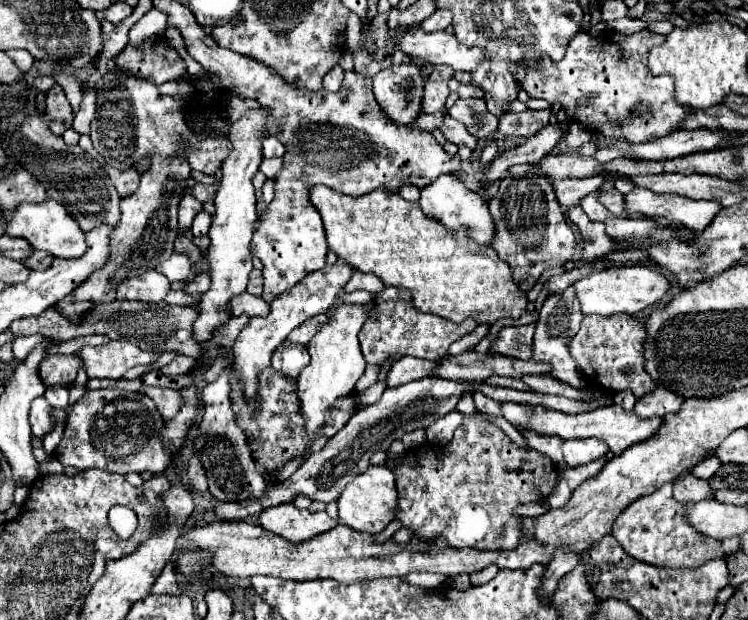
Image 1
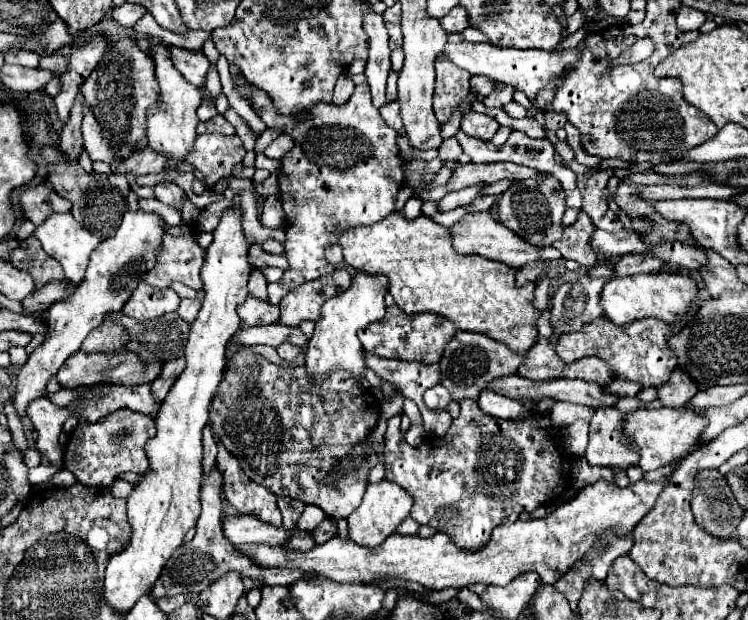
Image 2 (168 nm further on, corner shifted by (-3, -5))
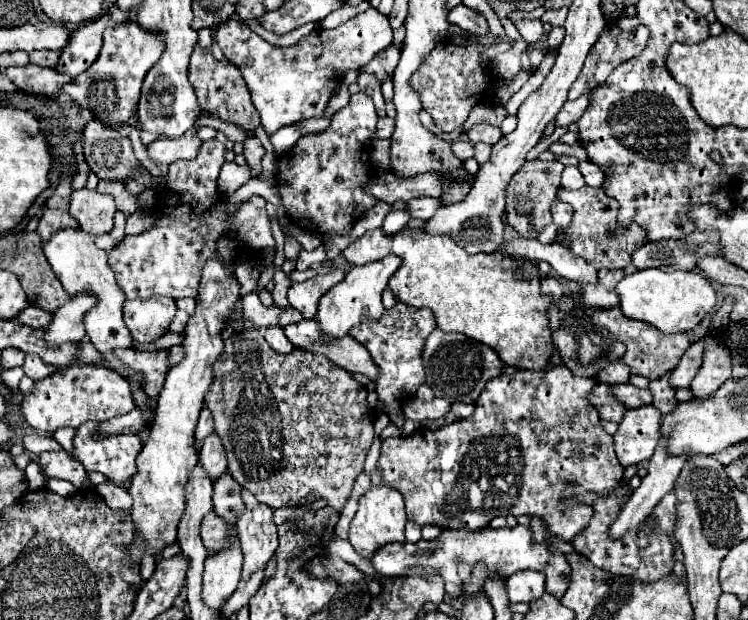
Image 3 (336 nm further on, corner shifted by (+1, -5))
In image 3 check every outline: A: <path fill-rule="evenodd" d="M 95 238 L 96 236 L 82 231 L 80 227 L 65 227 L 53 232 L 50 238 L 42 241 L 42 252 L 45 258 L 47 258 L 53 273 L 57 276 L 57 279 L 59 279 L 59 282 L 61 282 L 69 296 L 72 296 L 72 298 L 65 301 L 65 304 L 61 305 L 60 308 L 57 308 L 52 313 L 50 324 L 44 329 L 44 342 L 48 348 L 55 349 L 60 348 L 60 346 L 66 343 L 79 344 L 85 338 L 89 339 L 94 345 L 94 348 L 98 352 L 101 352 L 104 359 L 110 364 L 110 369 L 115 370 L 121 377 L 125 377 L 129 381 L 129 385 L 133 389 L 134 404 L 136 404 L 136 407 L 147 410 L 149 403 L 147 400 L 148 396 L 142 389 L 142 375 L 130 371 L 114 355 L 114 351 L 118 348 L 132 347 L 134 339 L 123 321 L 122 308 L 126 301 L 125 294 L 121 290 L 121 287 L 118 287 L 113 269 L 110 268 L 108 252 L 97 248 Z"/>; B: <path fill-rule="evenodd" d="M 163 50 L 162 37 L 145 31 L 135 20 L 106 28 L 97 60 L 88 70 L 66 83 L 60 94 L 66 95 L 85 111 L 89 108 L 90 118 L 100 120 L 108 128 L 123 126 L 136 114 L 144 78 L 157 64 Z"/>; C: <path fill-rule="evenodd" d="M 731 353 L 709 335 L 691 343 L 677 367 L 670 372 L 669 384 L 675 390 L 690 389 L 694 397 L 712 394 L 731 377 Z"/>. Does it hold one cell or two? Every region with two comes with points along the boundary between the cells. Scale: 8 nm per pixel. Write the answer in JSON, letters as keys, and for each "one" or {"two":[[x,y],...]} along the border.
{"A":{"two":[[72,296],[79,291],[88,290],[97,298],[96,303],[84,315],[86,337]]},"B":"one","C":{"two":[[705,339],[702,360],[690,383],[690,388]]}}

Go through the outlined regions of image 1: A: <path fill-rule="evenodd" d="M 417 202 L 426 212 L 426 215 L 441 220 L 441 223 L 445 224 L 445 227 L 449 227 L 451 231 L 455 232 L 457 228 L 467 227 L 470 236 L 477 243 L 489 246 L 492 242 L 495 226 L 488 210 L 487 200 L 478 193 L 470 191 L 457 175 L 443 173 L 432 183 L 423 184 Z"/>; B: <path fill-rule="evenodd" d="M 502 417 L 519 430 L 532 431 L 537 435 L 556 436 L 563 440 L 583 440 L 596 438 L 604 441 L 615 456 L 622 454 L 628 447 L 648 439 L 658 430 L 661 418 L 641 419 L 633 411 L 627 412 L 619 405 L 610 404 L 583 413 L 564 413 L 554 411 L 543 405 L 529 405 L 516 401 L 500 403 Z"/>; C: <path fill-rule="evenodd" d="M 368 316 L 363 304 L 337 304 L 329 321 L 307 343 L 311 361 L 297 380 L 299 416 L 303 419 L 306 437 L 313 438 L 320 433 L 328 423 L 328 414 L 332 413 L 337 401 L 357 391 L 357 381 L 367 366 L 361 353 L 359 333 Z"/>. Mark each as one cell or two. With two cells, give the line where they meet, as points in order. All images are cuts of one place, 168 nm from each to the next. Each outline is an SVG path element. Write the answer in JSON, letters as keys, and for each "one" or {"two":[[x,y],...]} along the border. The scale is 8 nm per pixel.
{"A":"one","B":"one","C":"one"}

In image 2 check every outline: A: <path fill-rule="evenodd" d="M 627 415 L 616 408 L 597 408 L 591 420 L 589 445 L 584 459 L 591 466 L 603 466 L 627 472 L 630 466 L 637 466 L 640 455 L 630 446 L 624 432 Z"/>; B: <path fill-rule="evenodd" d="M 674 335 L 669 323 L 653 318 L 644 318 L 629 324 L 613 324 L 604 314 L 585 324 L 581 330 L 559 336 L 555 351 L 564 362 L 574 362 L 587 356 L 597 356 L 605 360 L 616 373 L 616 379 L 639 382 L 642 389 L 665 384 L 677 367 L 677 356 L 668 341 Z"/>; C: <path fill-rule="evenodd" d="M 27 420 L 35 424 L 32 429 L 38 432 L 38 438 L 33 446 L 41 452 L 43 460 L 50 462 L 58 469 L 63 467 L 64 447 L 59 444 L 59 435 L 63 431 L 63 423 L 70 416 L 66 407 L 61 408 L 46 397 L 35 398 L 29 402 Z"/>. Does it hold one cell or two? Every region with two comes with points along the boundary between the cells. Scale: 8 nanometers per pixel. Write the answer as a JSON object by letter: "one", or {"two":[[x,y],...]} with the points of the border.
{"A":"one","B":"one","C":"one"}

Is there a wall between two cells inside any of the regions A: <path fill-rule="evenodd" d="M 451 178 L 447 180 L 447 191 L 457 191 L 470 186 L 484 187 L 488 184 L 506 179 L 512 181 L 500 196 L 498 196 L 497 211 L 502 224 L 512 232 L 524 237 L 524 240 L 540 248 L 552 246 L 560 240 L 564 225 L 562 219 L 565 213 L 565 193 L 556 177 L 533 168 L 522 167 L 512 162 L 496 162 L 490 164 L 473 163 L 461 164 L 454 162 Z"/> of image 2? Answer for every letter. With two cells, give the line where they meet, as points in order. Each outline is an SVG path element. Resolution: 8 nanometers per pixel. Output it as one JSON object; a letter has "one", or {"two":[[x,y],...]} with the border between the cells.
{"A":{"two":[[544,174],[528,177],[512,181]]}}

